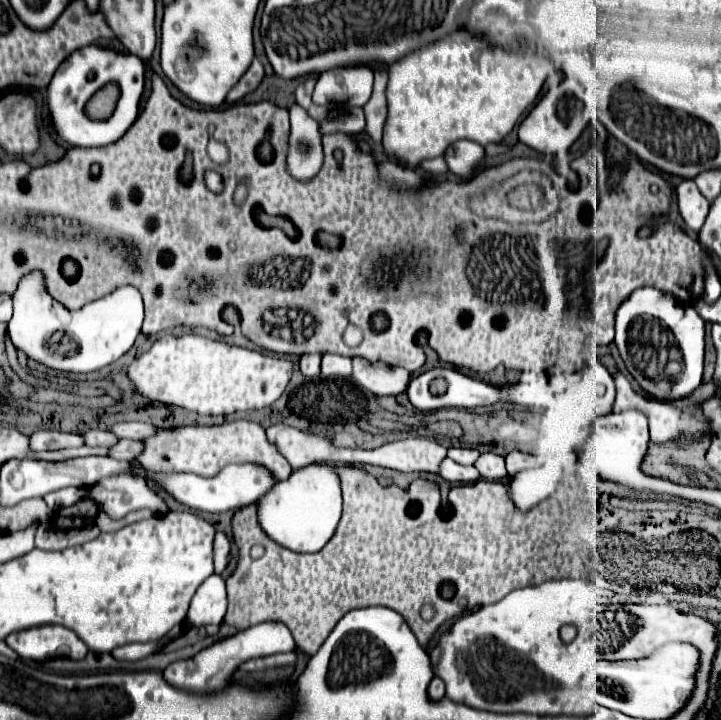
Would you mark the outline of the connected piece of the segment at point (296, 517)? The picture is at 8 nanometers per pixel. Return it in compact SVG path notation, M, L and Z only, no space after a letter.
M311 464L293 472L287 480L257 500L261 528L281 546L295 552L317 552L333 536L341 518L341 486L337 474L327 464Z

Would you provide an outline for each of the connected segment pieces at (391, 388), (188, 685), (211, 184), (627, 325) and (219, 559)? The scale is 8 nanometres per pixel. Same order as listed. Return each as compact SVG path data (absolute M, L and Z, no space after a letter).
M353 358L353 376L367 390L377 396L391 396L405 392L409 372L405 368L389 368L387 364L369 364L365 358Z
M263 622L257 626L251 626L243 632L237 632L231 638L225 638L221 642L211 644L209 648L203 648L197 652L193 658L187 660L177 660L169 664L163 670L163 678L179 690L193 692L193 694L215 694L219 690L225 690L231 682L233 672L247 660L253 658L263 658L271 654L287 653L294 651L296 647L293 636L289 634L289 628L283 622Z
M205 172L205 186L211 188L211 192L223 192L223 178L217 172Z
M651 286L639 288L621 302L615 316L615 344L619 354L631 372L631 376L641 384L643 390L653 394L659 400L665 398L685 398L689 396L703 378L703 354L705 354L705 322L691 308L691 304L679 304L677 298L657 292Z
M217 534L213 542L213 560L215 560L215 572L221 574L227 566L229 556L229 538L225 534Z

